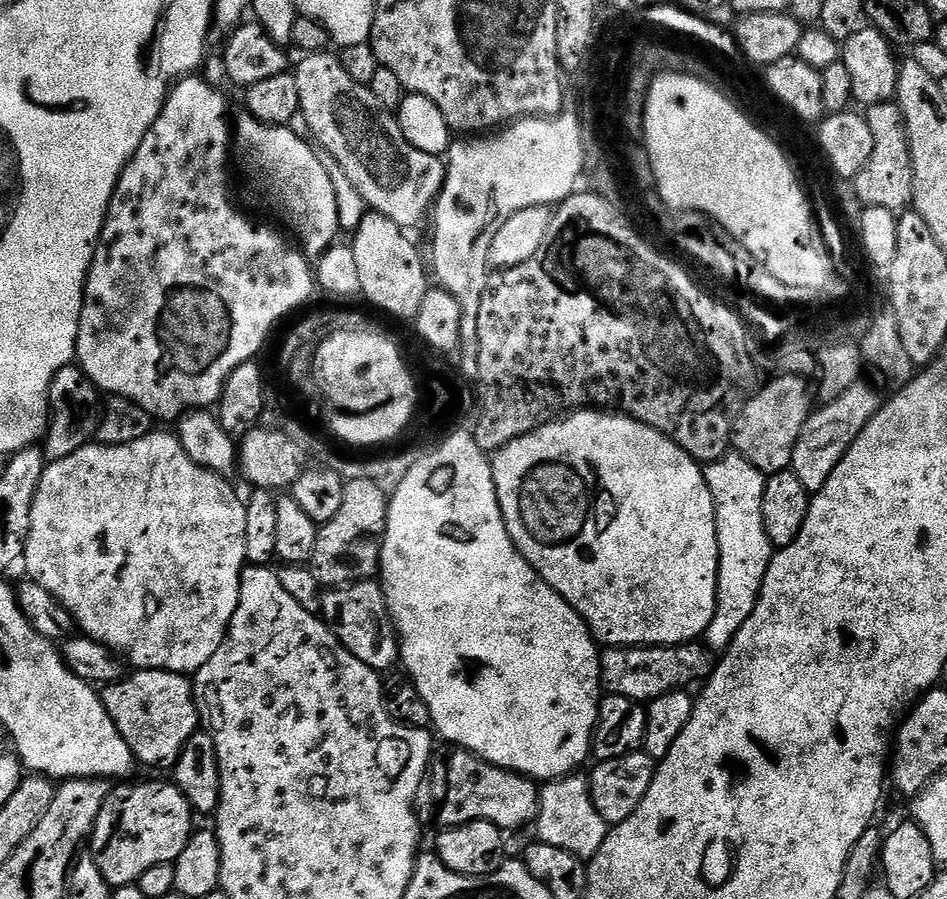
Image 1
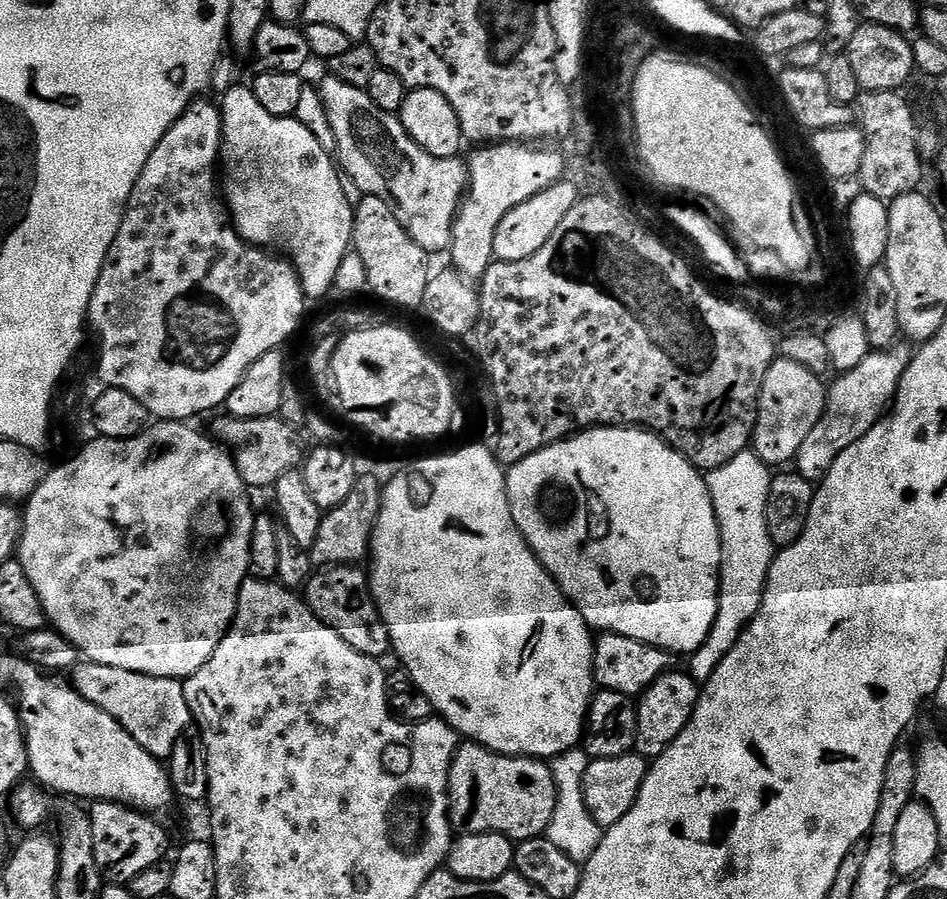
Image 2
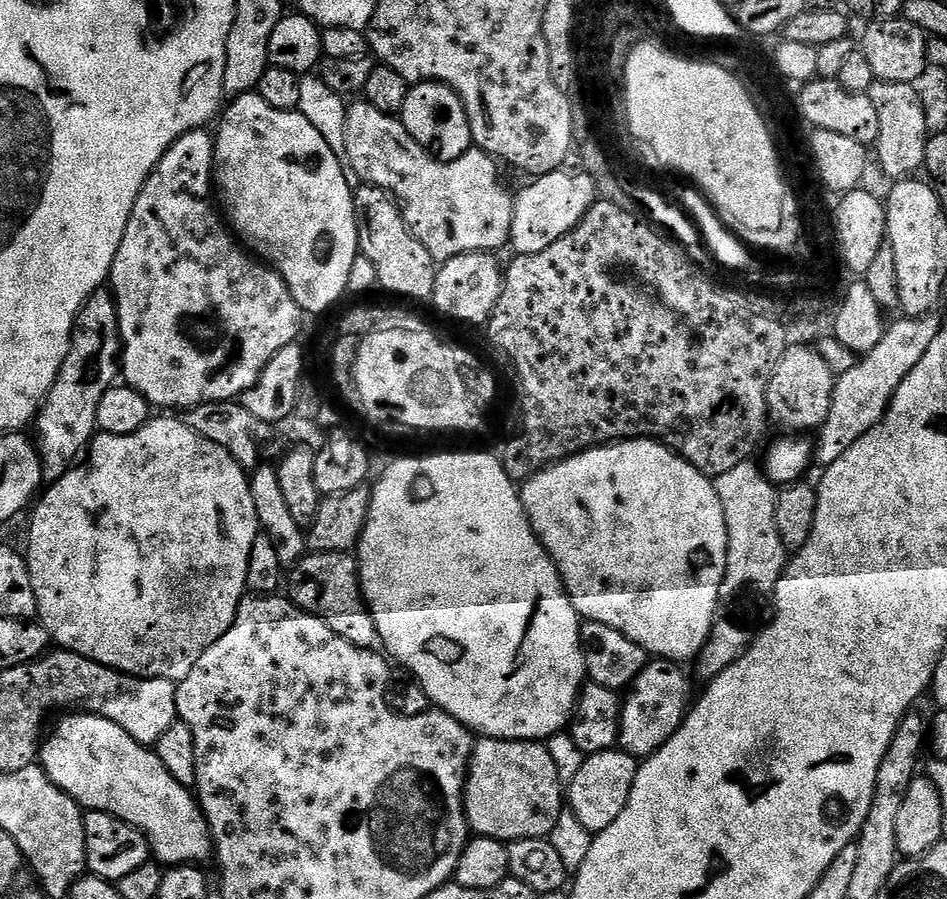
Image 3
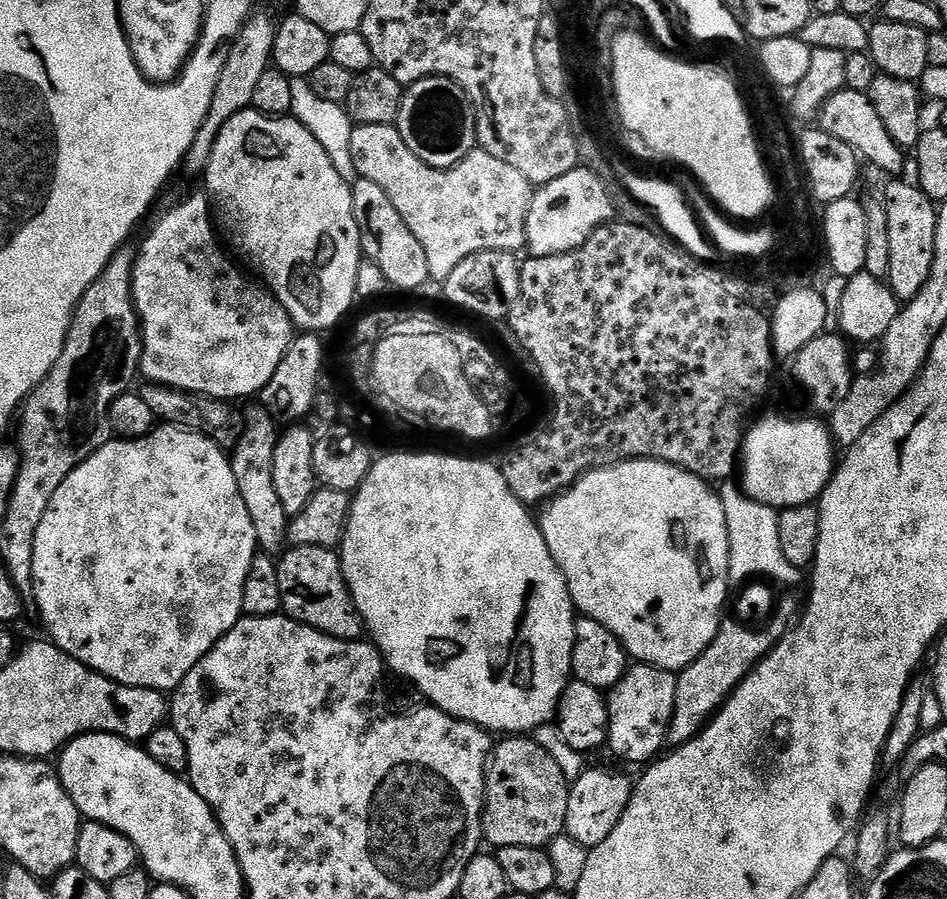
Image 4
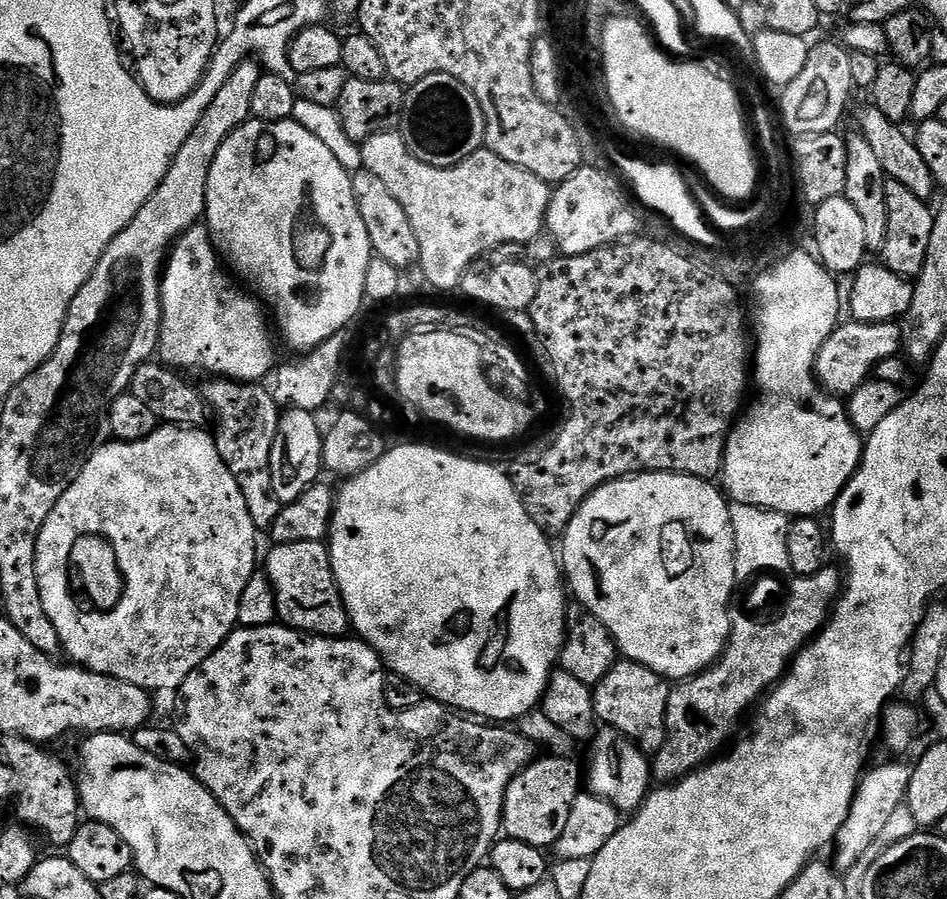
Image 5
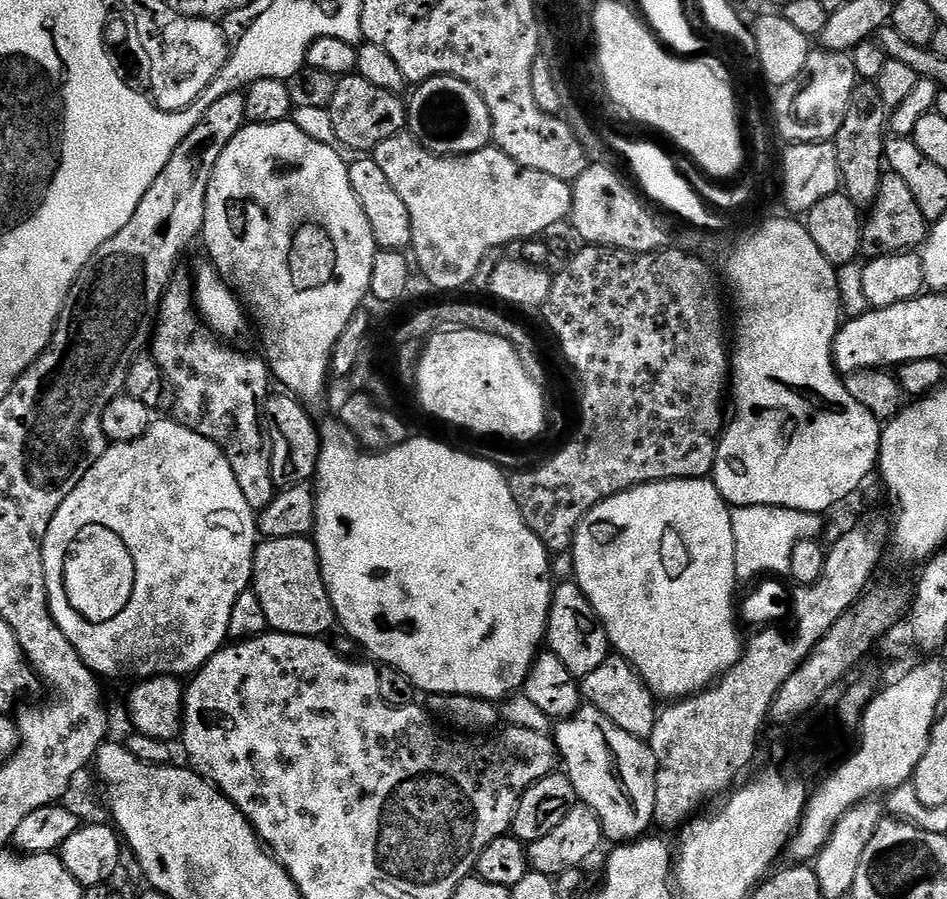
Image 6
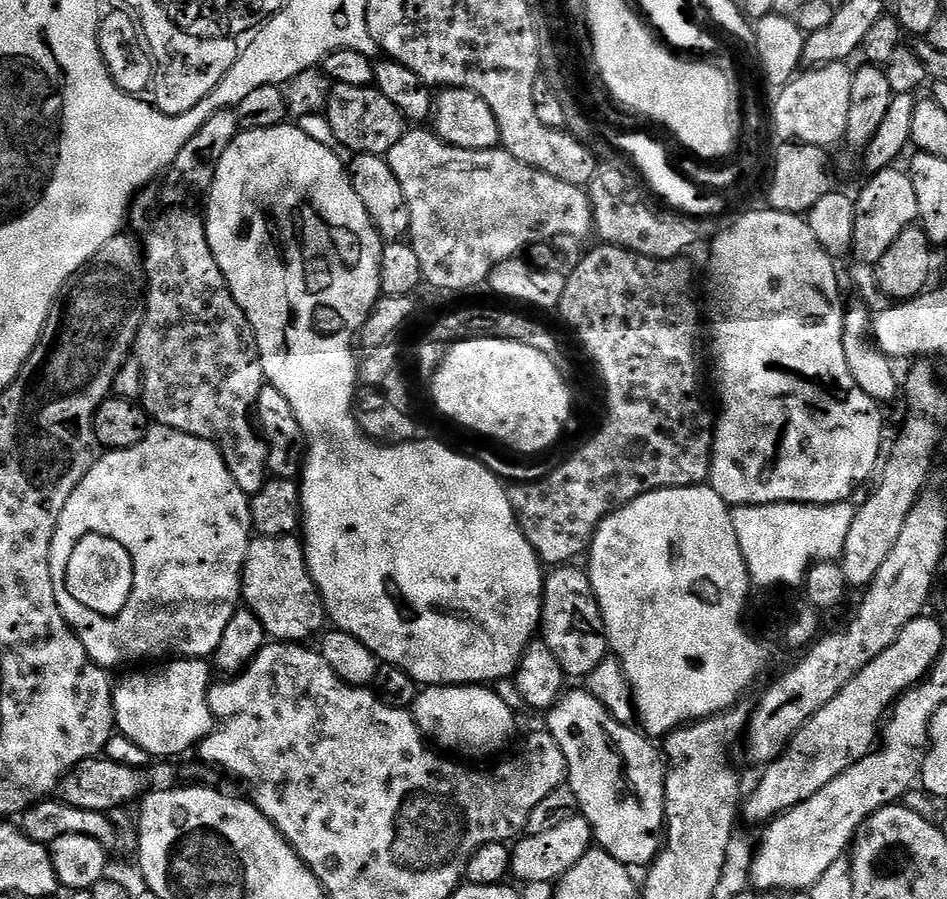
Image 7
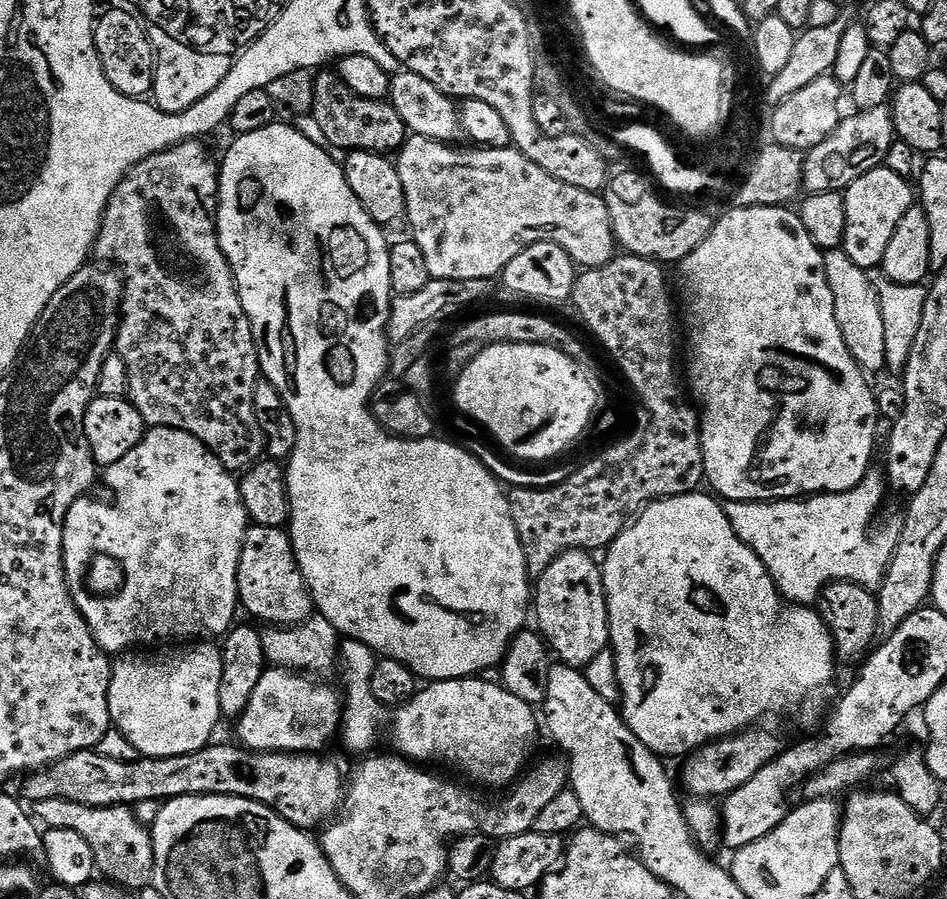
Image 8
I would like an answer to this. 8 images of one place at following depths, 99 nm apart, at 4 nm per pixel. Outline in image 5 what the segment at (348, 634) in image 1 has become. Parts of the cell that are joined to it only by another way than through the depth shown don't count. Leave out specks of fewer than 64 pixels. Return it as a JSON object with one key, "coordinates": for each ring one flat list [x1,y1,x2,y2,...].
{"coordinates":[[323,540,290,542,269,549,266,575,276,595,279,623,310,636,343,637,350,628,348,611,336,585,327,543]]}

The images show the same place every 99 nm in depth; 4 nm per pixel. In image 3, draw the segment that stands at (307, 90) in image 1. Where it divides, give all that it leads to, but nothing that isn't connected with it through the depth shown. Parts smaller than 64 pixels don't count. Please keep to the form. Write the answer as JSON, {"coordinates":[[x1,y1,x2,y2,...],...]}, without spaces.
{"coordinates":[[366,102,356,103,360,104,354,105,353,108,351,105,345,111,346,126,342,141,342,156,351,175,355,179,357,176,358,179,364,180,360,182,365,185,384,189,399,201,398,207,404,213,404,221,407,222,412,235,418,238,418,242,422,242,422,246,426,246,426,250,430,250,437,262,467,252,495,253,496,248,508,244,514,196,511,191,508,193,504,189,500,172,496,169,497,161,493,157,487,156,481,148,473,146,466,154,443,164,441,160,435,160,433,156,428,155,422,146,414,142,414,138,410,138,399,118,382,114]]}

